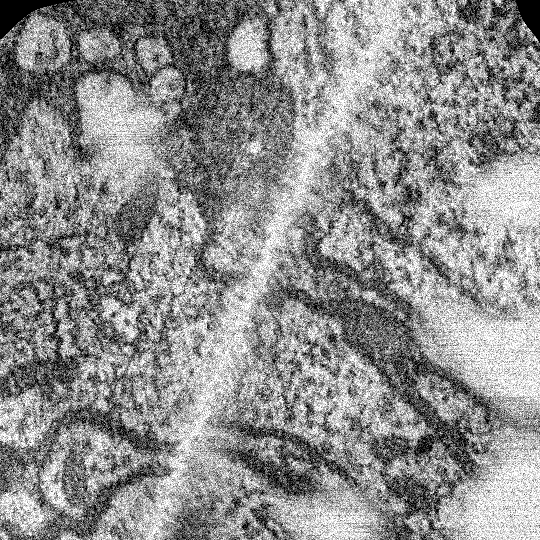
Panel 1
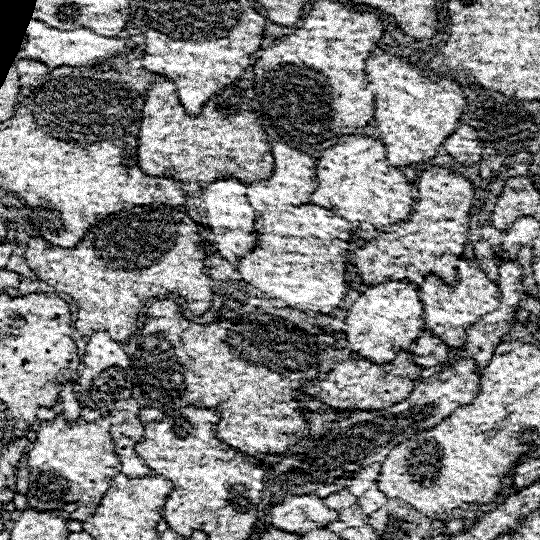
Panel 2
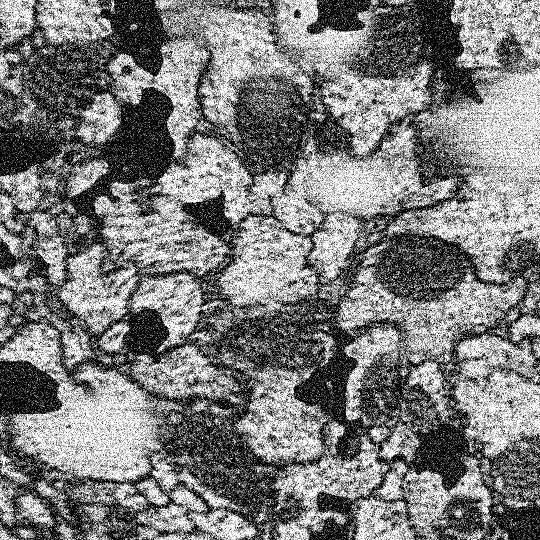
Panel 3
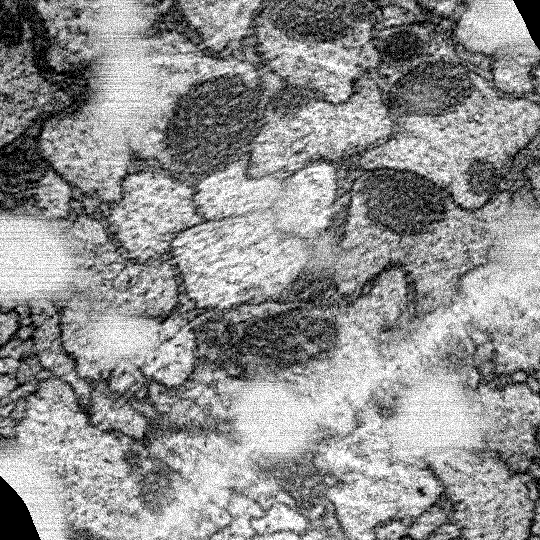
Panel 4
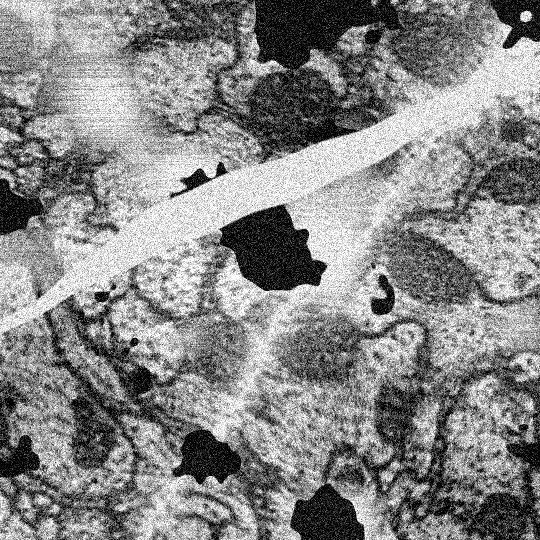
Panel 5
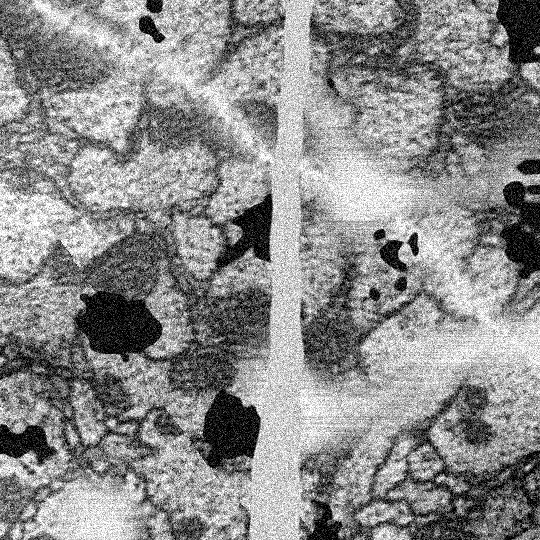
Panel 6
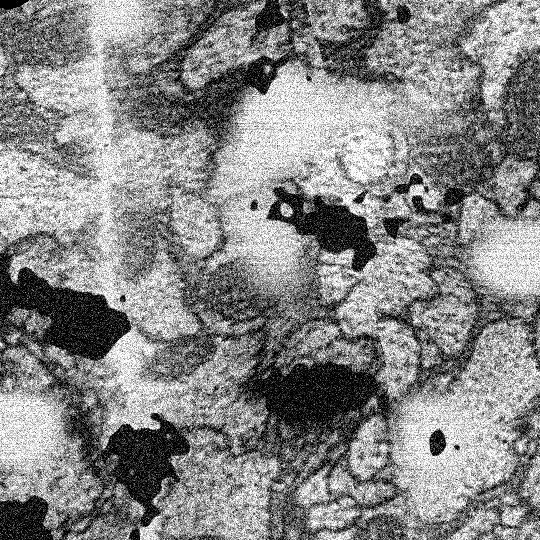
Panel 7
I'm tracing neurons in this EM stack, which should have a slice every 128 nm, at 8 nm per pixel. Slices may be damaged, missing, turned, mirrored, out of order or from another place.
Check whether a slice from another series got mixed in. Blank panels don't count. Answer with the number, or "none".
1

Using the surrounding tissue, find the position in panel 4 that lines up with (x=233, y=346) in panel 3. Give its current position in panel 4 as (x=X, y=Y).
(x=236, y=353)

